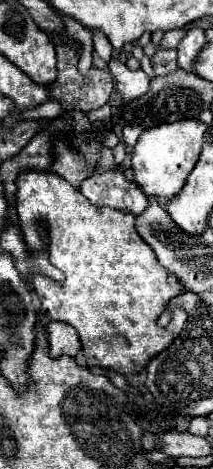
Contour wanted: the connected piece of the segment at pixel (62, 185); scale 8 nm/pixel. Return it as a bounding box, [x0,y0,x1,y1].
[17,171,187,375]

